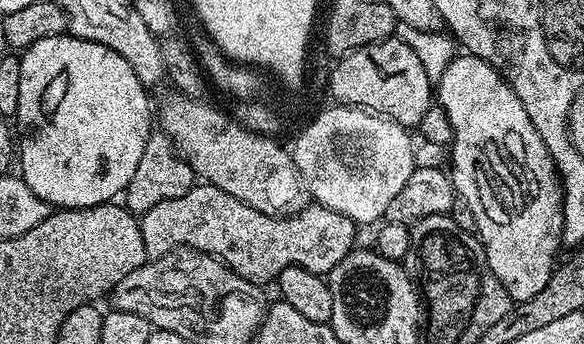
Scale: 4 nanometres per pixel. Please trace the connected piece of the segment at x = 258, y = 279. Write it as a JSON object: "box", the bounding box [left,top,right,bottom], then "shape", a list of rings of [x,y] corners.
{"box":[139,183,358,287],"shape":[[[207,183],[193,184],[192,189],[186,191],[186,195],[178,199],[166,199],[166,203],[150,207],[150,211],[142,214],[139,222],[142,243],[146,243],[149,258],[165,257],[167,253],[177,252],[178,247],[197,249],[199,253],[209,253],[211,257],[217,257],[223,265],[229,265],[239,277],[261,287],[267,286],[267,281],[268,284],[275,282],[276,276],[283,269],[295,265],[321,275],[331,273],[334,266],[342,263],[342,259],[346,259],[346,255],[352,252],[357,244],[358,232],[355,221],[324,205],[309,204],[307,209],[294,214],[293,217],[271,217],[262,215],[262,211],[254,211],[254,207],[234,199],[234,195],[226,195],[226,191]]]}

